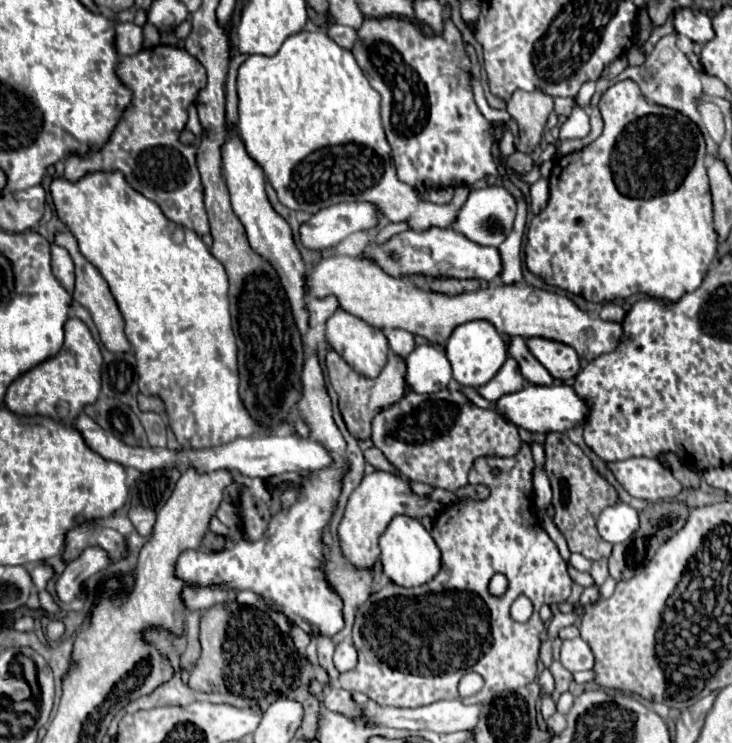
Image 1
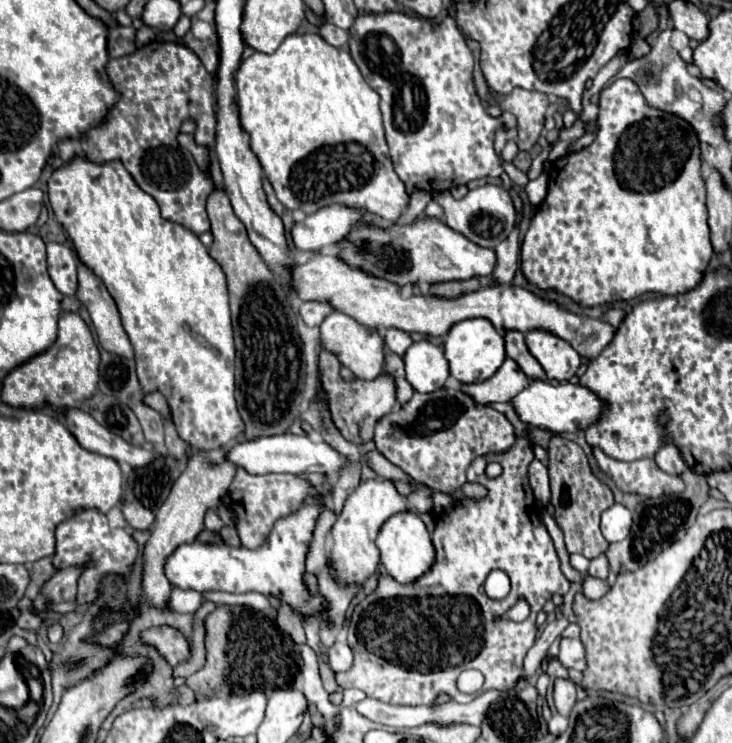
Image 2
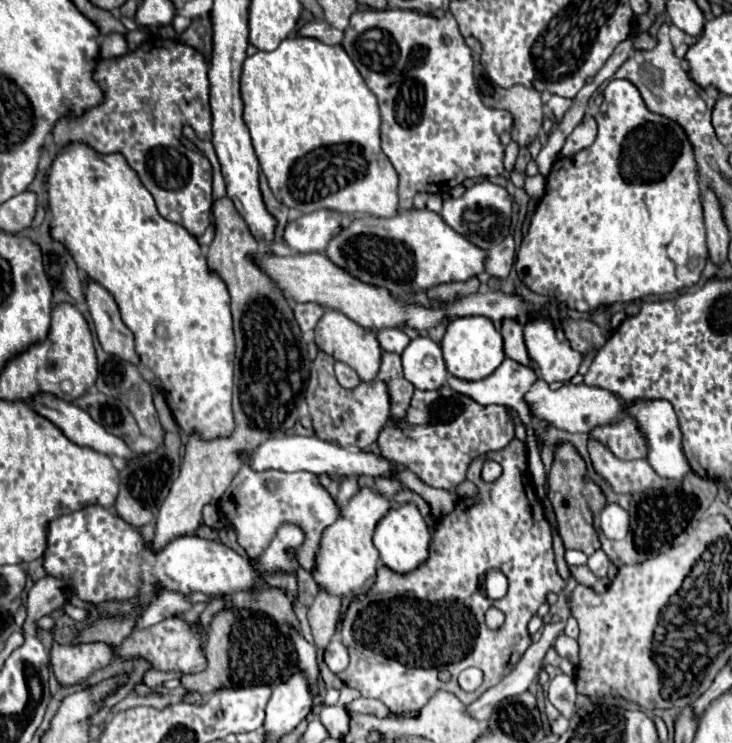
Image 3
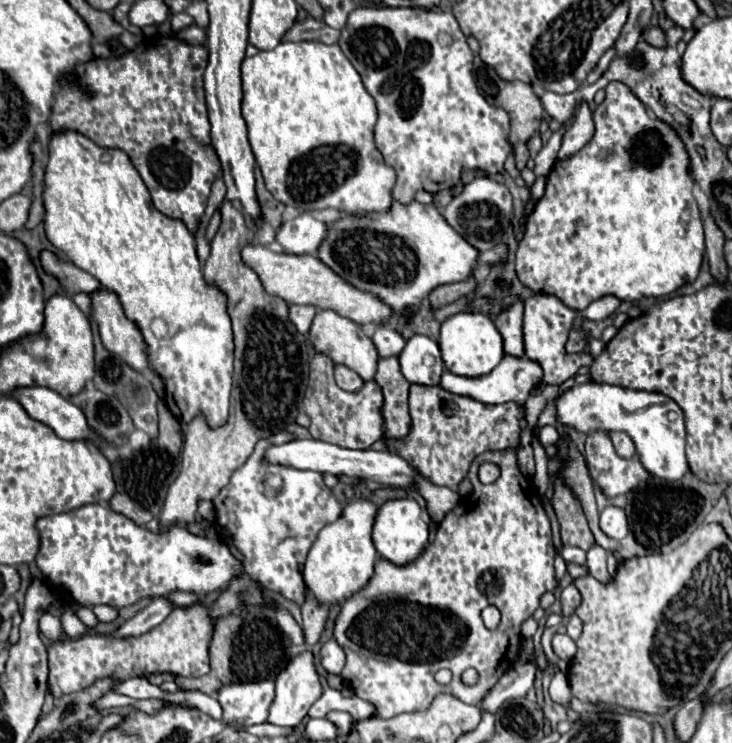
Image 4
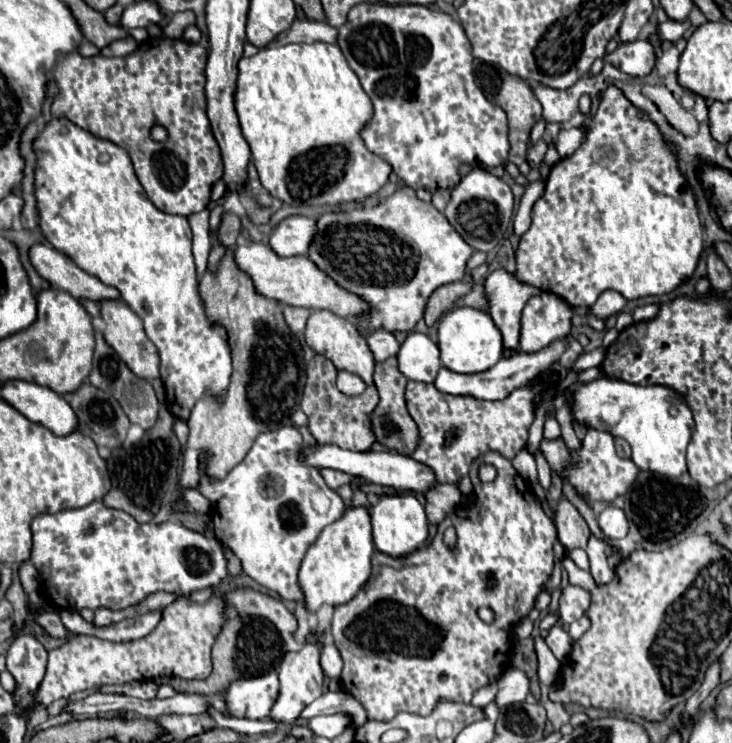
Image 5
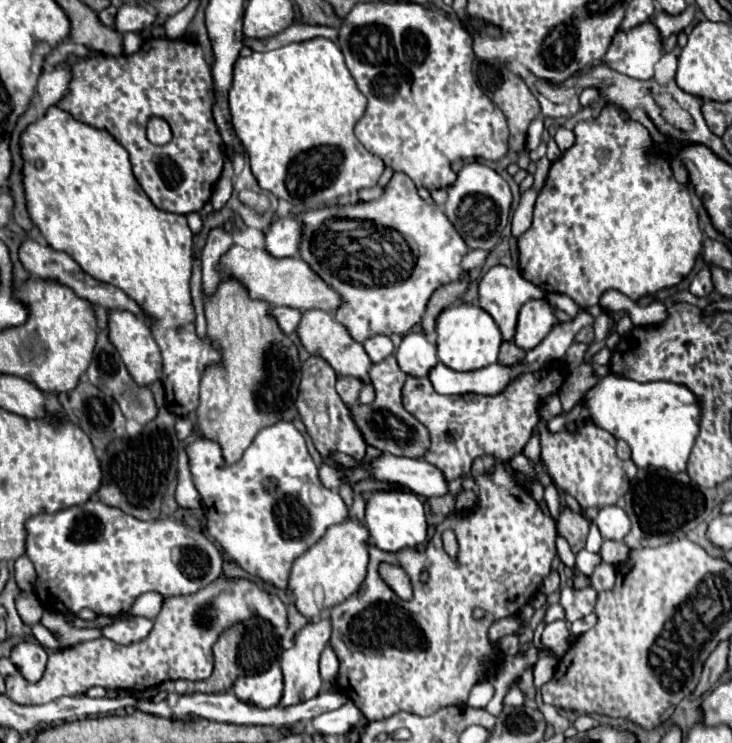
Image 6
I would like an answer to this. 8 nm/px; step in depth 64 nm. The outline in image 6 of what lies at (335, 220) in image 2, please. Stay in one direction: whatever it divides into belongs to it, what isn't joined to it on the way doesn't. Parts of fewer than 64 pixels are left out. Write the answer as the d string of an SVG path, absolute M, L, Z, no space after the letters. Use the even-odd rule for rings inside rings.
M284 216L276 220L266 234L266 250L276 258L300 254L300 220Z

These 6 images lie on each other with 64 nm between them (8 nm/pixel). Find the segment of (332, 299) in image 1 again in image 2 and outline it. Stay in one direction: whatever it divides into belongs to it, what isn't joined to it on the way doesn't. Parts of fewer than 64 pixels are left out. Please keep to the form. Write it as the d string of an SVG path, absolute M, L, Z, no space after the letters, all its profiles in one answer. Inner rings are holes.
M304 302L300 306L300 316L306 326L320 326L332 310L334 308L328 302Z

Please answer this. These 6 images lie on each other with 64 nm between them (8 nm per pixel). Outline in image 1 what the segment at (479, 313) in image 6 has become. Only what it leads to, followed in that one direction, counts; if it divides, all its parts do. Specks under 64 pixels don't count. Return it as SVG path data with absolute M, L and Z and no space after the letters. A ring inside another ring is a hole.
M474 320L474 322L460 324L452 332L448 346L446 346L446 356L452 364L456 382L460 382L462 386L480 388L496 376L496 372L508 358L508 346L504 342L504 338L496 332L496 328L492 328L492 324L488 324L486 320Z

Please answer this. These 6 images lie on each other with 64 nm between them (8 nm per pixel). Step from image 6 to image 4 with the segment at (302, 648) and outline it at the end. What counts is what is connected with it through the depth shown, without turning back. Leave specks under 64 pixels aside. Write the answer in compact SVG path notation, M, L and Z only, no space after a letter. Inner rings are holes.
M302 652L300 656L292 658L288 662L288 666L280 672L278 680L276 680L276 696L270 704L270 714L268 714L268 722L274 726L296 726L302 722L302 718L308 714L310 706L322 696L322 684L320 678L316 674L314 662L312 662L312 654L310 652Z

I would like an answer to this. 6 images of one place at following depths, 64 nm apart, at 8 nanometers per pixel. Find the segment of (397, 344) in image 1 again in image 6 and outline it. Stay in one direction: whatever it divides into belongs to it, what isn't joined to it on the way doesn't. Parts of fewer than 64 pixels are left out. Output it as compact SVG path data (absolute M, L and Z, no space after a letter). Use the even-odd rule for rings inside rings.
M376 334L376 336L368 338L368 340L364 342L364 348L366 348L366 352L368 352L368 356L370 356L372 362L380 362L380 360L384 360L386 356L394 354L394 344L392 344L392 340L390 340L388 336L384 336L384 334Z

